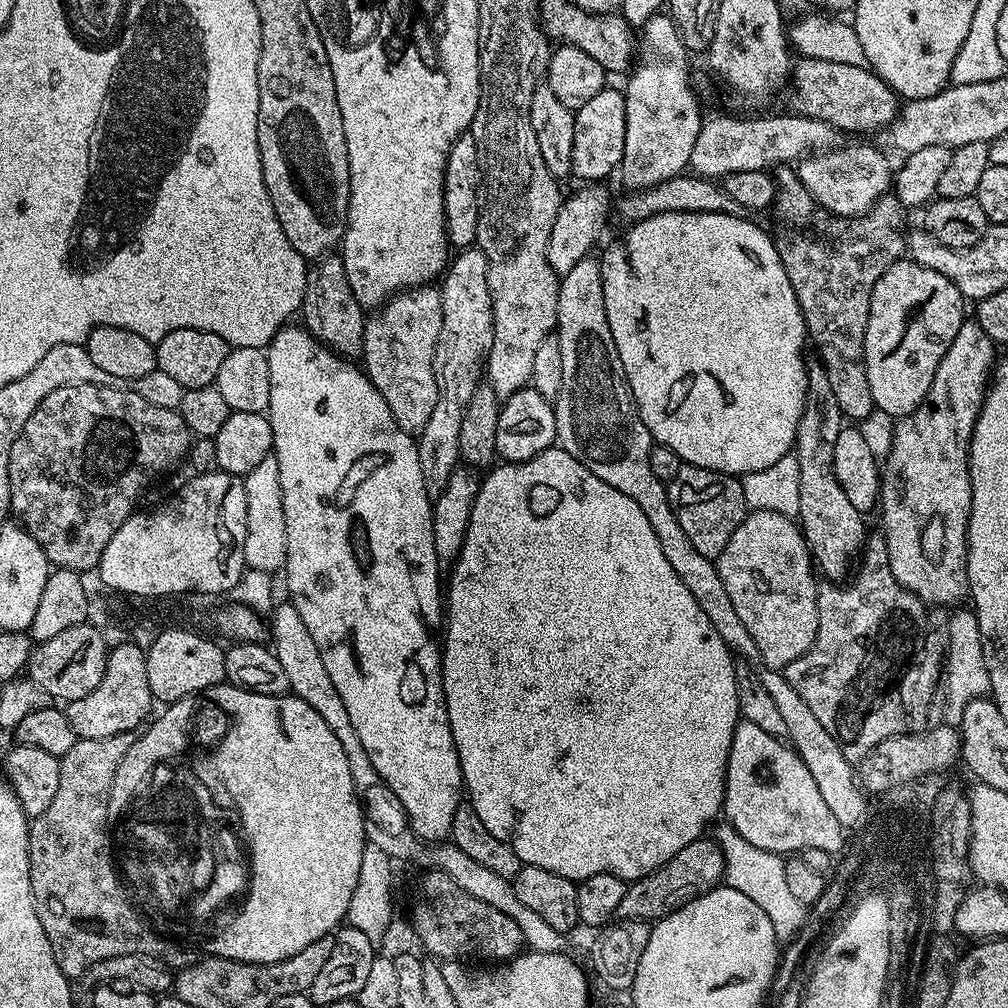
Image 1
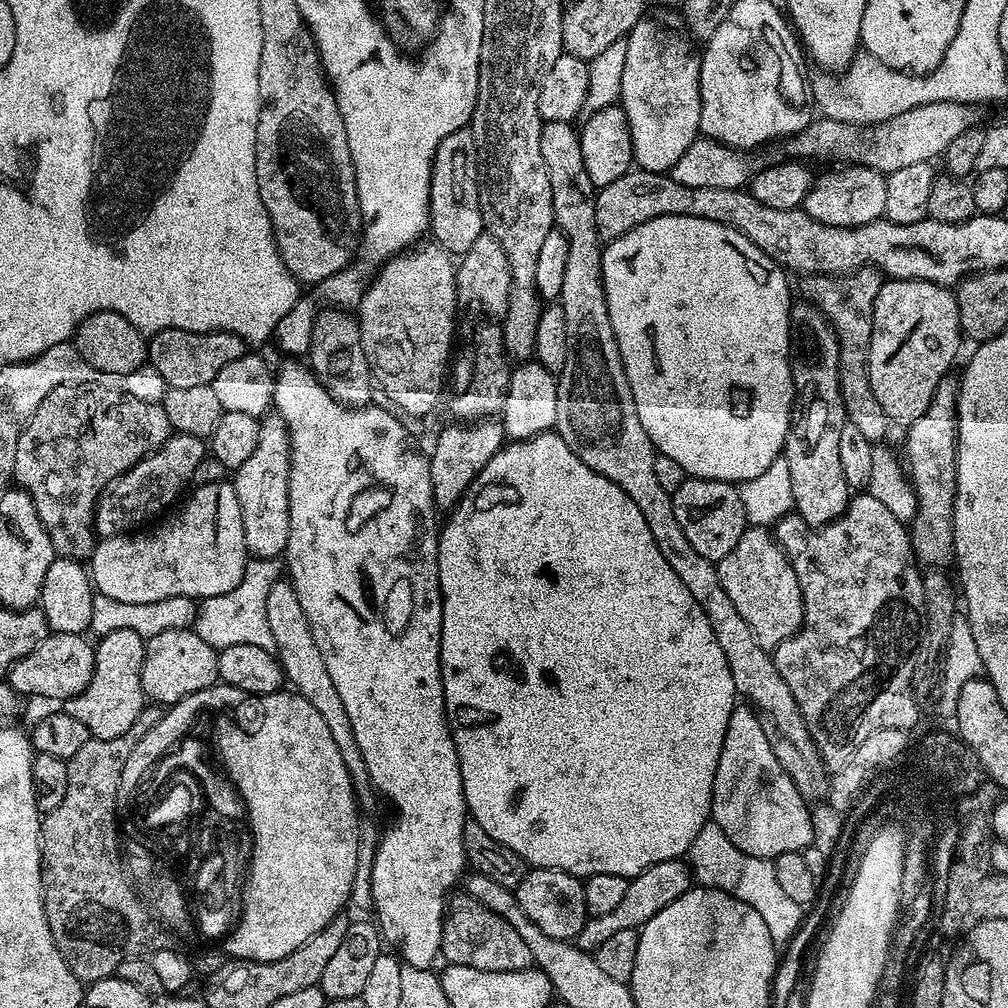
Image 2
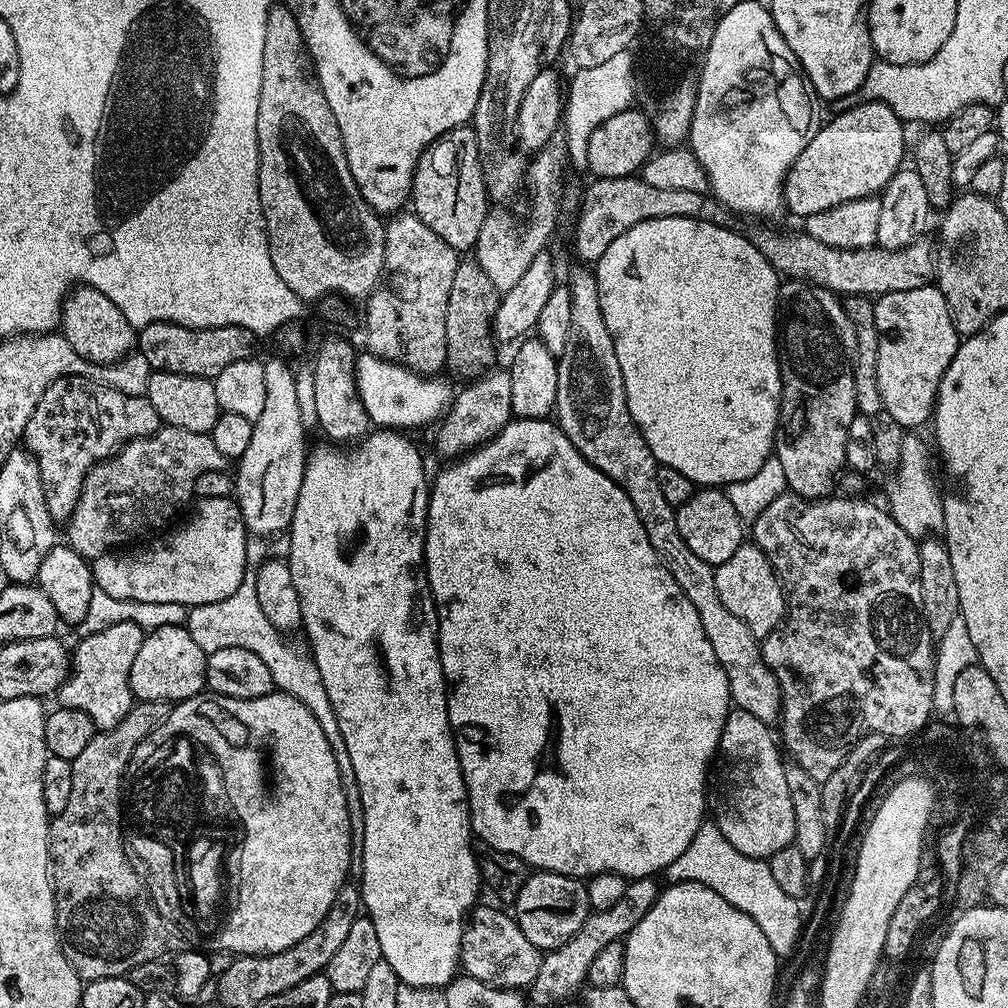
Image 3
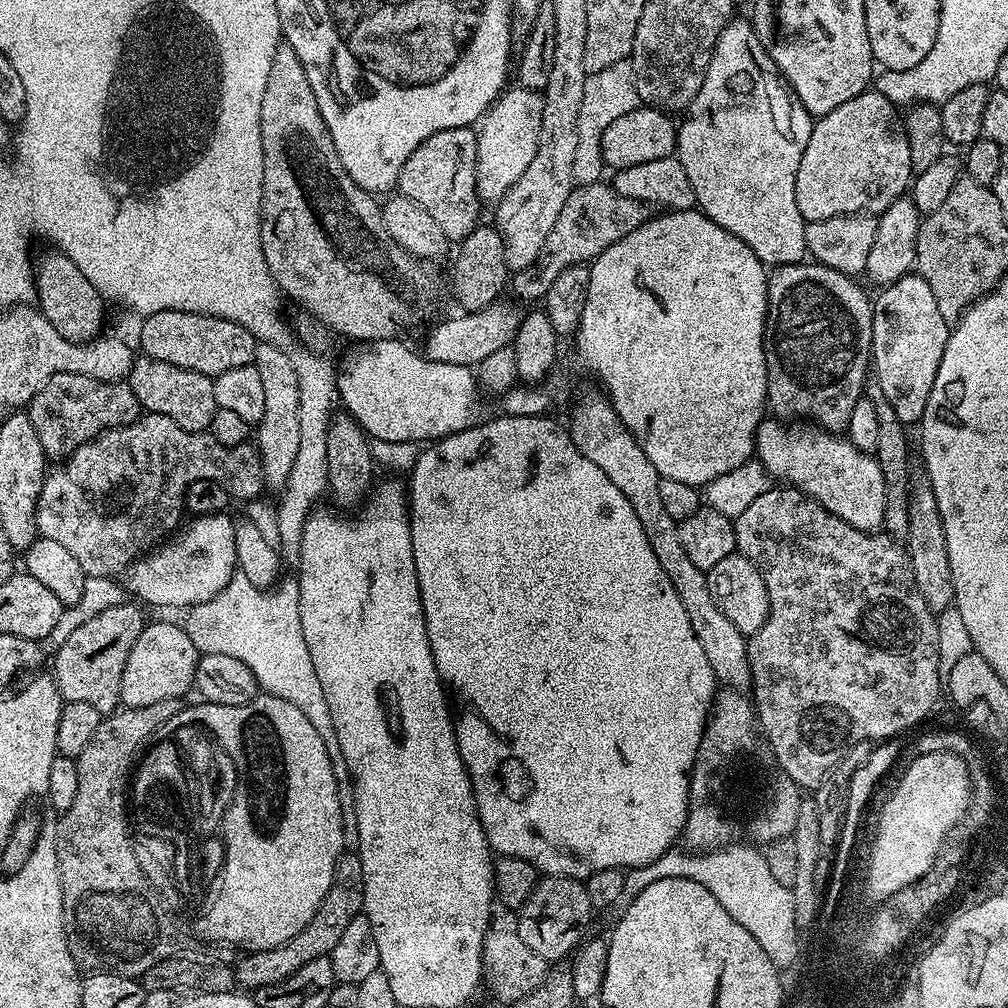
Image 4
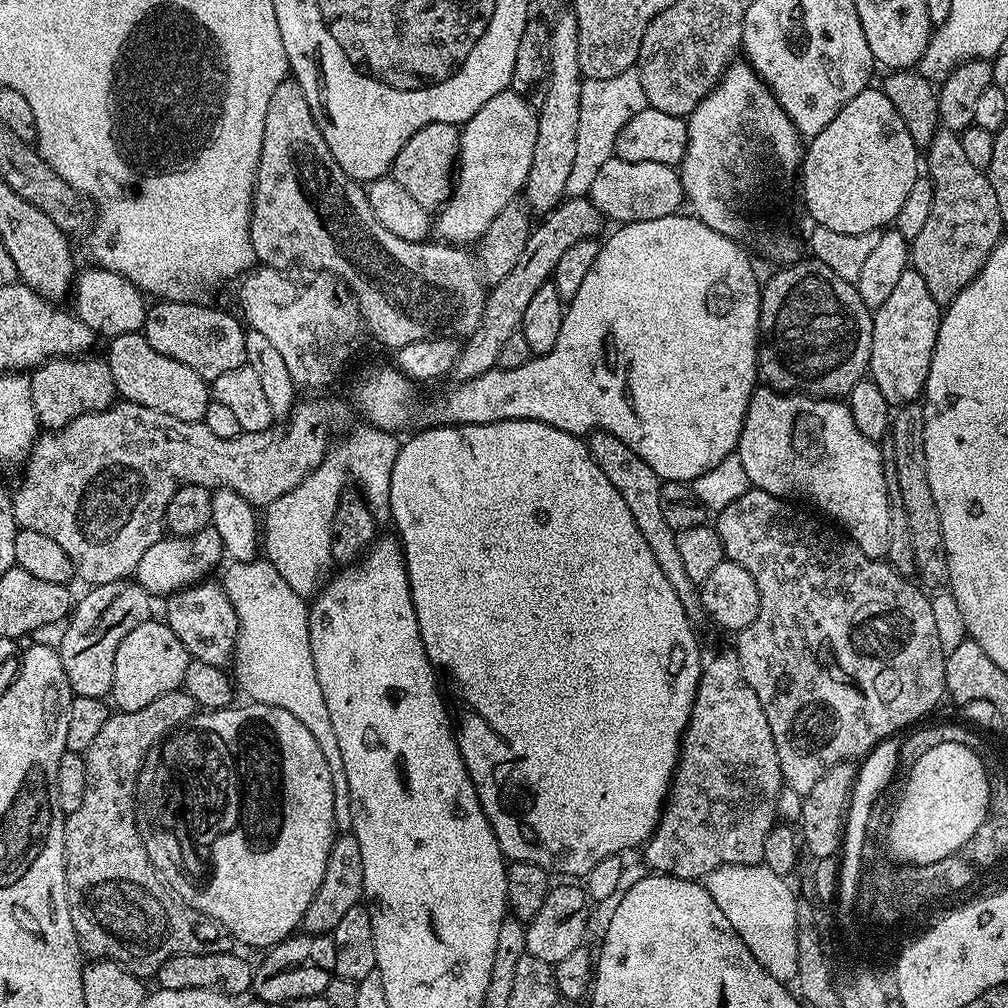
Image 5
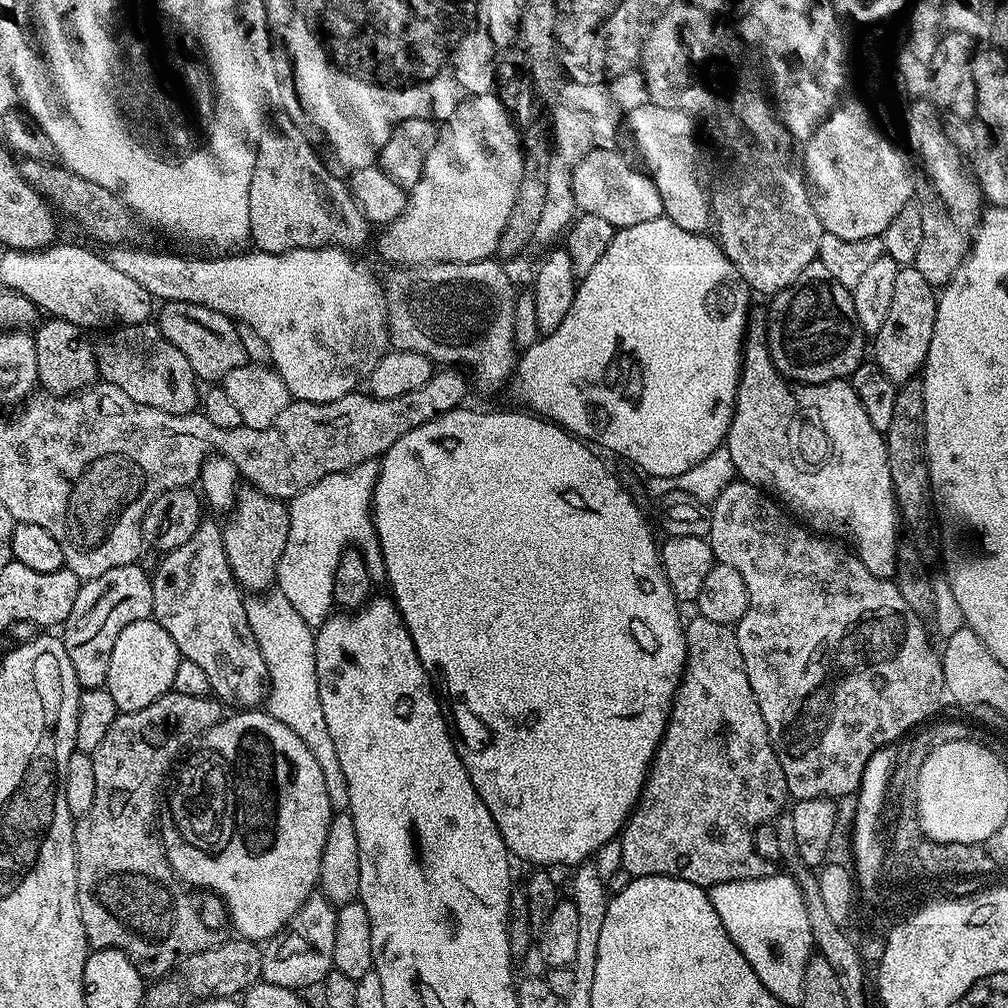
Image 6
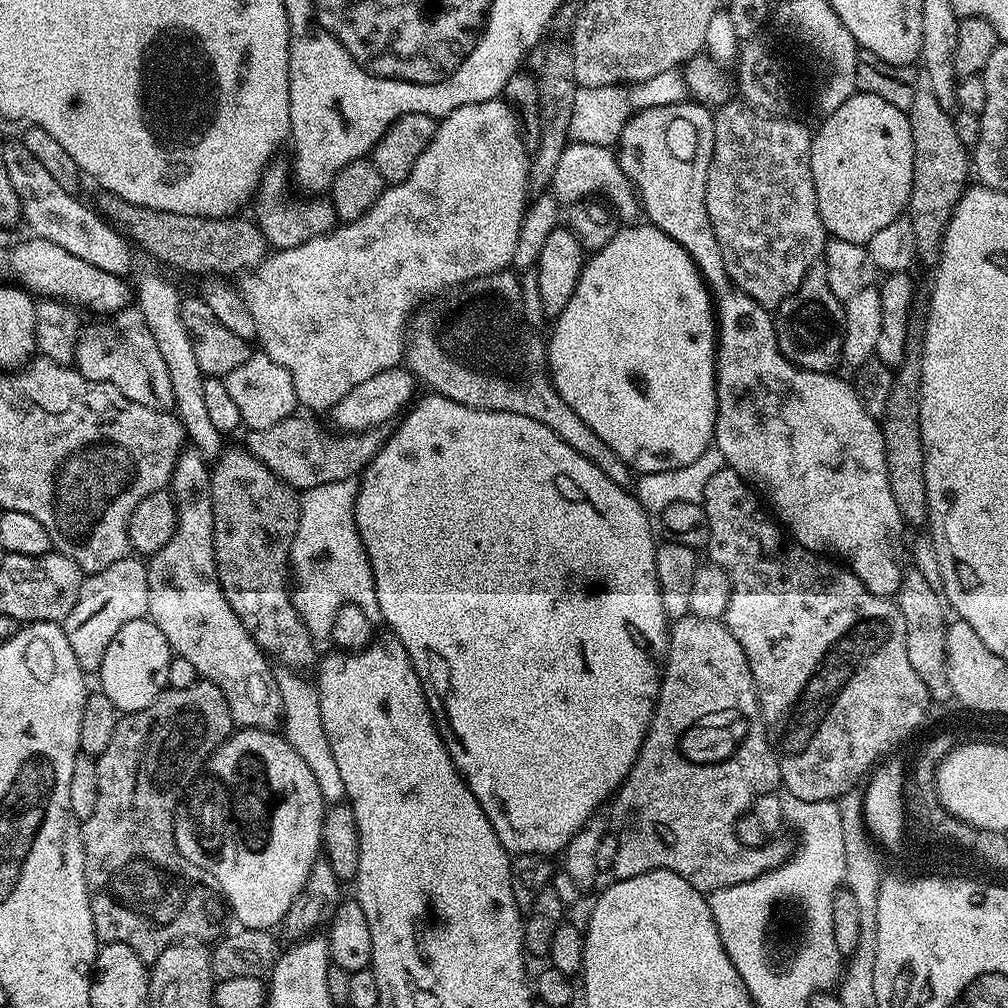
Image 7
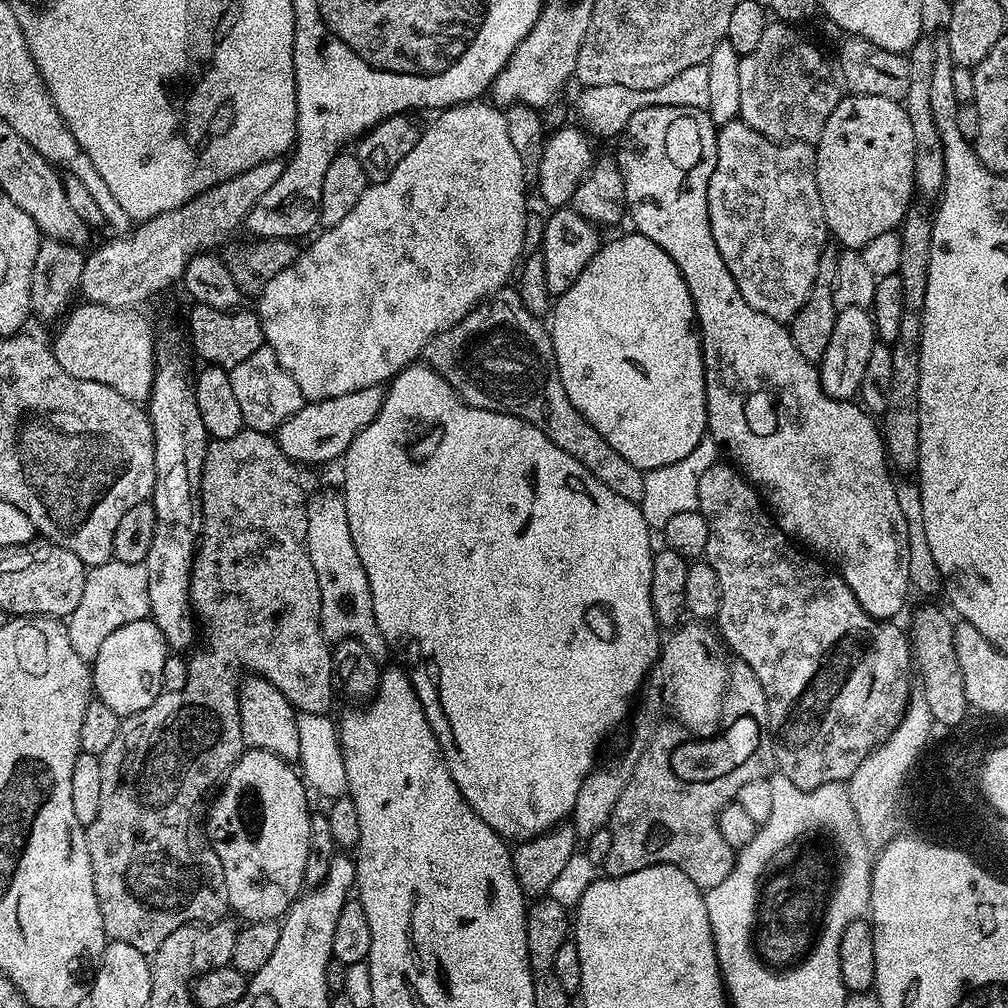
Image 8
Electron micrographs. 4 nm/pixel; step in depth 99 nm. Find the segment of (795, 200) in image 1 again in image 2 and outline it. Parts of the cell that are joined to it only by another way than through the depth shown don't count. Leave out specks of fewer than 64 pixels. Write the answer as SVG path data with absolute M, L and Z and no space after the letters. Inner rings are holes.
M875 267L859 268L847 276L805 275L803 299L813 304L831 322L840 343L838 378L842 390L844 415L847 423L855 426L874 446L887 441L890 421L886 410L878 402L874 390L870 390L870 338L872 337L872 315L878 290L884 285L885 277Z

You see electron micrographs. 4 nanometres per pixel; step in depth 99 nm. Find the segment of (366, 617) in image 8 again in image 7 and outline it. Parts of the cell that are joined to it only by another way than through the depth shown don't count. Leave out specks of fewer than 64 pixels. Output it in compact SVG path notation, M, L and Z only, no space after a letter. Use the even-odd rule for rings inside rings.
M341 480L339 484L305 488L300 496L298 530L294 534L288 562L290 576L295 584L291 589L292 601L302 622L306 622L306 630L310 630L313 638L331 637L334 618L338 618L338 610L342 610L345 604L355 604L369 614L379 613L380 610L372 563L362 546L362 538L356 525L356 490L357 485L352 480Z

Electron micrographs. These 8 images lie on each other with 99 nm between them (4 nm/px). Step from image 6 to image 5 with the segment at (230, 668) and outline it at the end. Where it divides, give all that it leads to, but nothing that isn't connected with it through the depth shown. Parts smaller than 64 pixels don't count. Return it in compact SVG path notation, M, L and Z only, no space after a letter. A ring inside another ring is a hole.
M197 582L187 588L172 593L167 597L168 616L166 623L174 634L178 634L178 642L186 646L189 657L193 660L210 662L212 666L227 669L233 663L238 638L238 614L219 583Z

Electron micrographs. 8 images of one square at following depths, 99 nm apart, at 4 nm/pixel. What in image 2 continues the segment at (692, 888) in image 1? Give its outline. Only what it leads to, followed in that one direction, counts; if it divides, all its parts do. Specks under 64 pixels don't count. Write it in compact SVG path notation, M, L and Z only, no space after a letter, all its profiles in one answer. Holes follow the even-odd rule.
M677 858L651 864L645 872L629 879L626 886L626 895L622 897L622 902L615 910L610 910L610 914L589 916L585 920L574 943L584 952L595 953L596 948L602 946L602 942L606 942L606 938L610 938L610 934L616 934L618 930L628 930L630 928L639 930L643 928L646 922L650 922L650 918L654 918L654 914L658 914L658 910L670 906L670 902L674 902L674 898L678 898L681 894L687 892L689 887L690 868L683 859Z

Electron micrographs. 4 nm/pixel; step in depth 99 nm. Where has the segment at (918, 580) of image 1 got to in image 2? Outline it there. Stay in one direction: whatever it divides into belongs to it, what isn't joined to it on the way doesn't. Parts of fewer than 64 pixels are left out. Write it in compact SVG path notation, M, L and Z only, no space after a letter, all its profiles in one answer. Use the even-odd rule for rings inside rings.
M949 374L942 382L938 382L938 390L934 390L934 398L930 406L926 406L926 414L918 418L913 424L907 425L908 441L904 448L908 451L906 472L910 477L912 491L916 493L916 516L910 521L910 537L912 550L917 561L924 566L948 566L953 563L952 549L952 507L956 497L956 393L958 380Z

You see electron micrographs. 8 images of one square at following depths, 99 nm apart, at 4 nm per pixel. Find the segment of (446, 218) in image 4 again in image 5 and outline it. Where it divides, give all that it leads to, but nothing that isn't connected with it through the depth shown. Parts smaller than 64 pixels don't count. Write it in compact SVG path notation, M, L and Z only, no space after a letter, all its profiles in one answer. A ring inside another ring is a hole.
M434 122L422 126L422 130L418 130L418 134L414 134L410 138L410 142L406 142L406 146L402 146L402 150L398 150L398 158L394 158L390 175L393 180L398 182L398 186L403 186L415 198L418 206L429 210L439 210L451 196L454 173L460 154L460 134L461 129L455 124Z

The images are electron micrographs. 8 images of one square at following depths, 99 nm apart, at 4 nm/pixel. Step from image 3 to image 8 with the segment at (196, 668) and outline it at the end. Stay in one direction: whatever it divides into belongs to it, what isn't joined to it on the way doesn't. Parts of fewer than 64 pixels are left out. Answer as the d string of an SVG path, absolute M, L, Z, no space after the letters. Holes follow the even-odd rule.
M152 619L118 626L118 630L114 630L114 634L109 634L106 642L102 642L98 658L90 664L95 699L106 702L106 706L110 706L110 710L122 718L146 710L146 706L150 706L150 702L158 699L164 691L162 666L166 666L169 654L166 638Z

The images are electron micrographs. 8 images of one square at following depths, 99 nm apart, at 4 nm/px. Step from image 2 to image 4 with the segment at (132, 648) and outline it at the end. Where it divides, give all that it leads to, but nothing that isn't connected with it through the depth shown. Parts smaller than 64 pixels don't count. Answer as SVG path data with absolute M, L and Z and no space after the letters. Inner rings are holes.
M136 602L111 605L94 614L88 622L82 622L66 642L58 645L51 671L56 689L65 701L87 702L101 714L111 714L121 707L122 670L126 670L126 658L130 658L130 650L134 642L138 642L138 634L142 634L146 623L146 617L140 611L141 605Z

